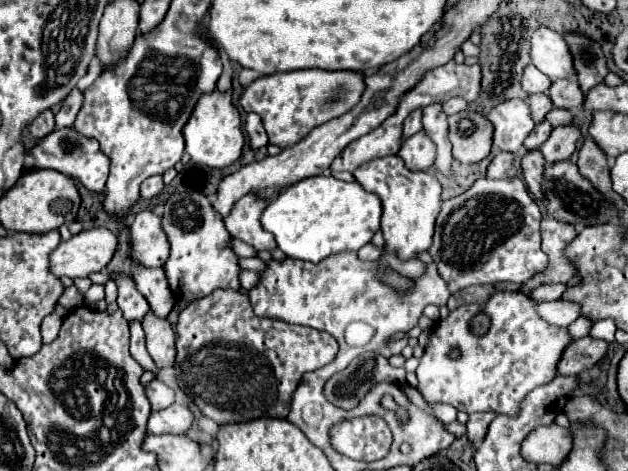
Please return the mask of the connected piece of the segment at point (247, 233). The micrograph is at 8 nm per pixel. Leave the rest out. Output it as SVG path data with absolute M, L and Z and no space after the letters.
M243 196L237 200L237 204L233 204L233 212L229 212L229 216L223 220L227 232L233 238L251 244L259 252L277 250L273 234L265 232L259 222L261 212L269 206L269 202L271 200L257 200L257 196Z

